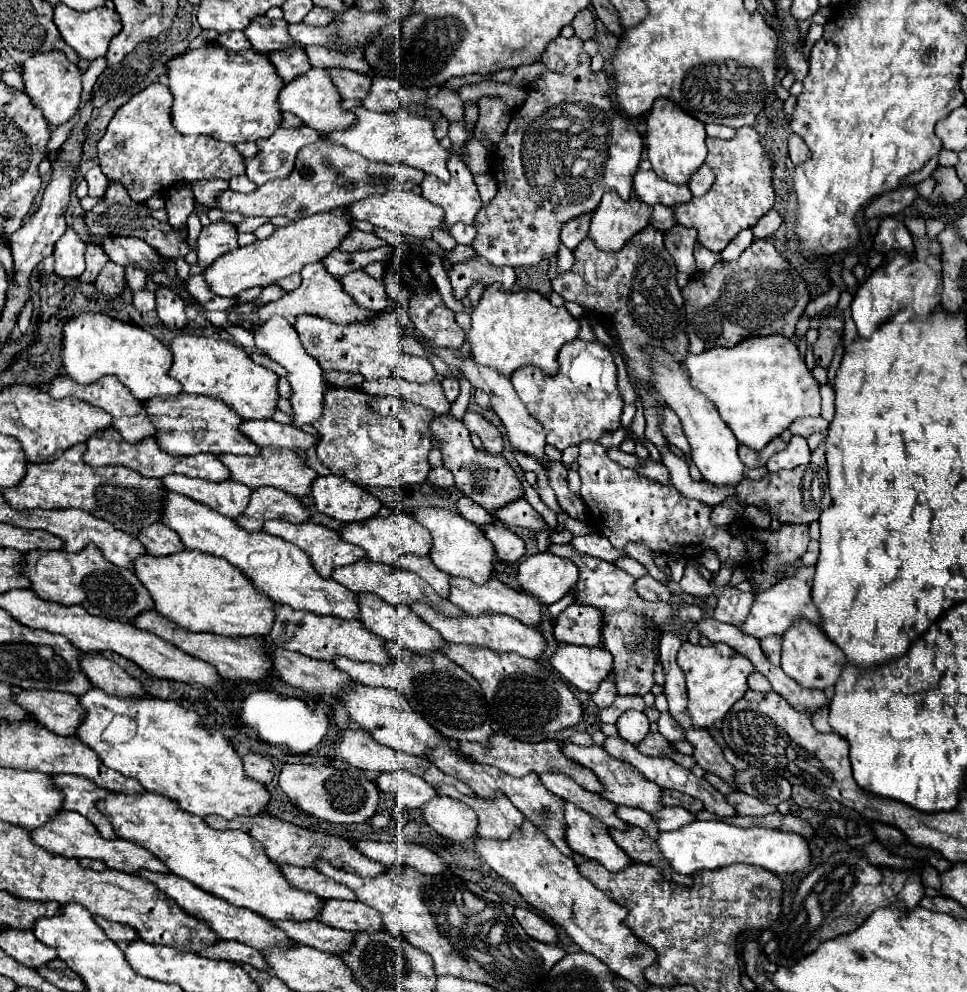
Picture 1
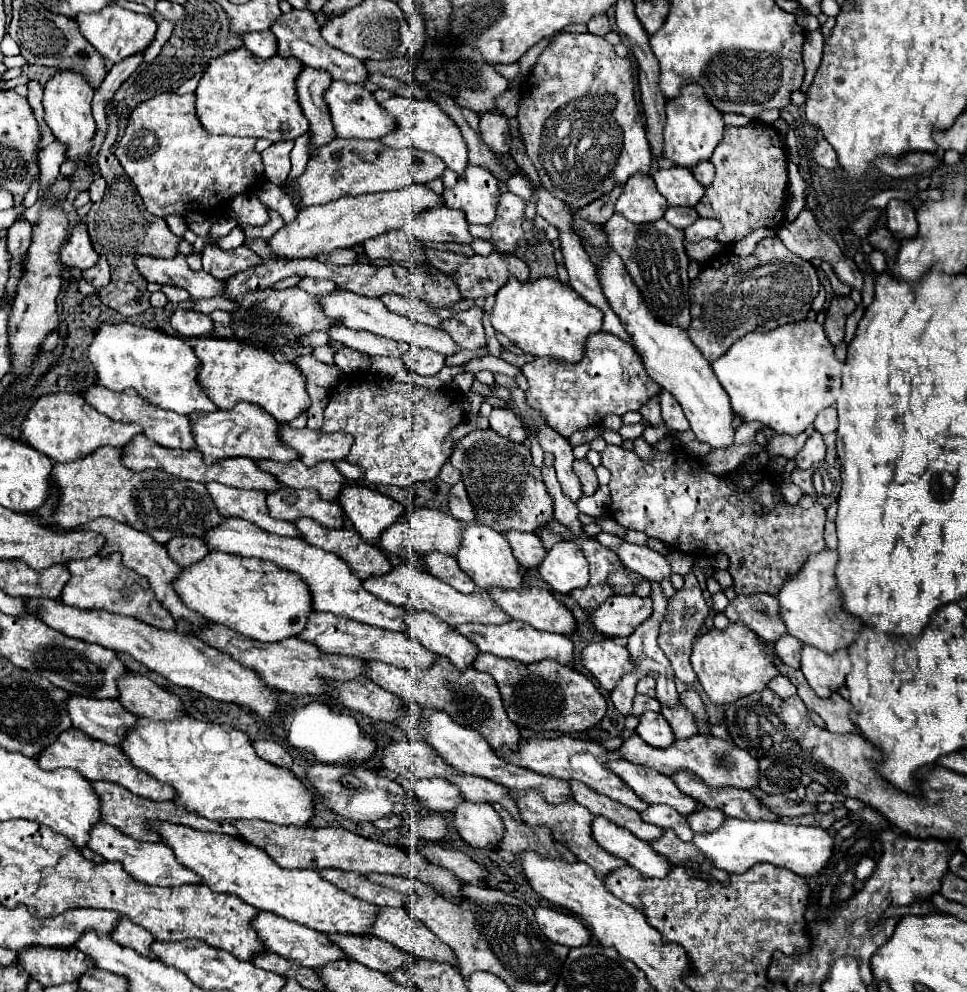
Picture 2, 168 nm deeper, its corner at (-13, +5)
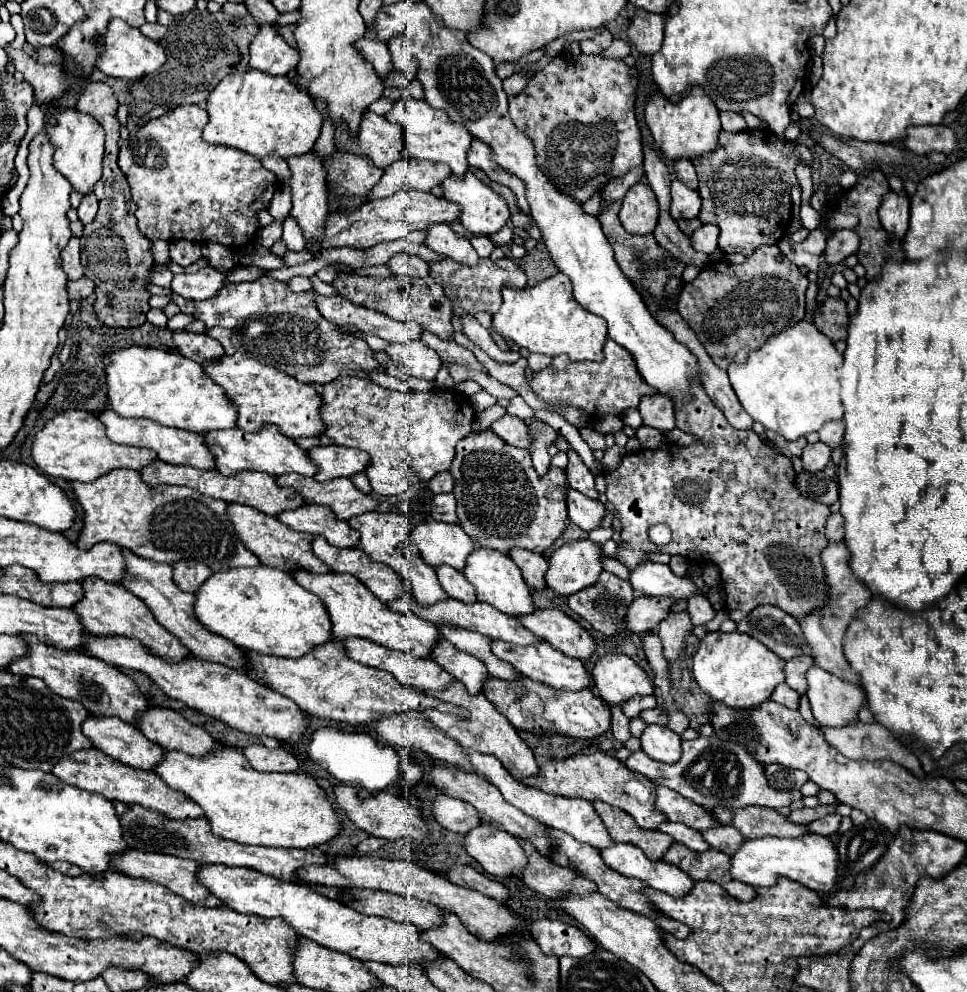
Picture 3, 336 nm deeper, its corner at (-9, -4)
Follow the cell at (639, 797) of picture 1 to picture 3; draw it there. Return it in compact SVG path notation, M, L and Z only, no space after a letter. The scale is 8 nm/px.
M661 785L657 787L655 807L659 813L663 813L667 817L667 821L683 823L697 831L705 831L705 829L717 825L717 821L709 813L709 809L703 809L703 807L695 805L693 801L685 801L685 797L681 797L679 793L675 793L667 787L661 787Z

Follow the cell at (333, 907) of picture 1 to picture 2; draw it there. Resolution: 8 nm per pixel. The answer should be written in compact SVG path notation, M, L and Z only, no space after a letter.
M381 908L375 924L373 934L381 940L387 940L405 952L431 960L431 962L445 962L457 968L457 958L453 950L443 944L429 928L425 928L419 920L409 916L405 908Z

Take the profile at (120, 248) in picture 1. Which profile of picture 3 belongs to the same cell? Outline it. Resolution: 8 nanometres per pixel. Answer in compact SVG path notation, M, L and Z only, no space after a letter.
M259 277L255 281L229 283L213 299L205 301L185 301L177 293L169 297L183 313L195 313L197 319L205 321L207 335L221 341L225 355L233 355L243 347L243 351L255 353L255 359L263 365L293 375L303 383L325 385L343 369L379 369L363 337L343 333L337 325L321 317L309 293L291 293L287 283Z

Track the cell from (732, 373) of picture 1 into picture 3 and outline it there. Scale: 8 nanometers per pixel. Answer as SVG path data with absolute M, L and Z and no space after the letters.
M799 321L769 337L769 341L743 363L729 365L727 375L739 403L753 421L793 441L811 431L819 431L825 421L841 417L843 363L845 355L835 351L829 337L811 321Z

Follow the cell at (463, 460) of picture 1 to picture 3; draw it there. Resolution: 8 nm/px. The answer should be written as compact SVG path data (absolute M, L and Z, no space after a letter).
M491 429L481 433L471 433L465 439L461 439L457 443L457 453L449 471L455 479L453 495L457 499L459 525L473 539L477 547L489 547L501 553L509 553L511 547L523 547L533 553L543 553L567 527L565 471L551 467L547 475L539 477L533 469L529 451L503 443Z

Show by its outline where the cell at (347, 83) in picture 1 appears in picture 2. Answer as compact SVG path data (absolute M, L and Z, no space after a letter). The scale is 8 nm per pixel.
M291 10L287 14L281 14L279 20L271 26L271 32L277 36L281 56L285 56L285 58L293 56L293 58L301 60L305 66L311 66L315 70L325 70L331 74L333 80L345 80L345 82L355 82L355 84L363 84L367 80L367 70L365 70L363 62L329 46L325 42L325 38L321 36L319 24L315 22L315 18L309 10Z

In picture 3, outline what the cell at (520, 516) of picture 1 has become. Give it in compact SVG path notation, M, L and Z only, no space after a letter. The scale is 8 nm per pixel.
M603 571L595 585L569 595L569 607L593 629L605 635L615 635L623 631L621 621L625 619L625 609L633 599L633 587L629 581Z

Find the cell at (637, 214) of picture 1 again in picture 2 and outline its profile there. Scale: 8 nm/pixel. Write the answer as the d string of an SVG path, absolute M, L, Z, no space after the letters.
M637 174L625 182L615 210L621 212L629 222L645 224L663 218L667 200L657 192L649 174Z

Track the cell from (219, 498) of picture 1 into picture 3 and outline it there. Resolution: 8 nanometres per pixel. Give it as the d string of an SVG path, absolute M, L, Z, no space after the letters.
M227 503L227 513L229 519L233 521L233 527L237 529L237 535L241 537L243 545L253 551L263 565L269 567L277 567L277 569L285 569L287 567L303 567L315 573L327 573L331 571L321 559L317 559L311 551L311 533L299 533L289 529L287 525L283 525L277 517L269 517L249 505L241 505L241 503Z

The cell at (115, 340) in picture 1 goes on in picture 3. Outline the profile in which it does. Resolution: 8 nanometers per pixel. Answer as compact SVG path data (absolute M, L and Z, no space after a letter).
M131 345L125 349L113 349L105 353L105 377L107 377L107 399L109 407L117 411L121 417L143 417L157 421L167 427L177 427L193 433L207 433L213 429L229 429L235 427L237 411L233 403L225 397L225 391L217 387L209 377L203 375L201 365L181 357L179 353L169 353L155 347L139 347Z

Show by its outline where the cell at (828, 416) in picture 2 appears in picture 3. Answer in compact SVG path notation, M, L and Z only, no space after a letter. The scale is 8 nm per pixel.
M827 421L821 429L819 429L819 439L829 445L829 447L837 447L843 443L843 423L841 421Z

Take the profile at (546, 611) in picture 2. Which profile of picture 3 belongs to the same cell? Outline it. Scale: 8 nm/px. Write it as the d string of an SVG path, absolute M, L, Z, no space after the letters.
M535 609L533 613L517 619L535 637L551 643L569 657L589 659L595 651L595 641L591 635L561 609Z

